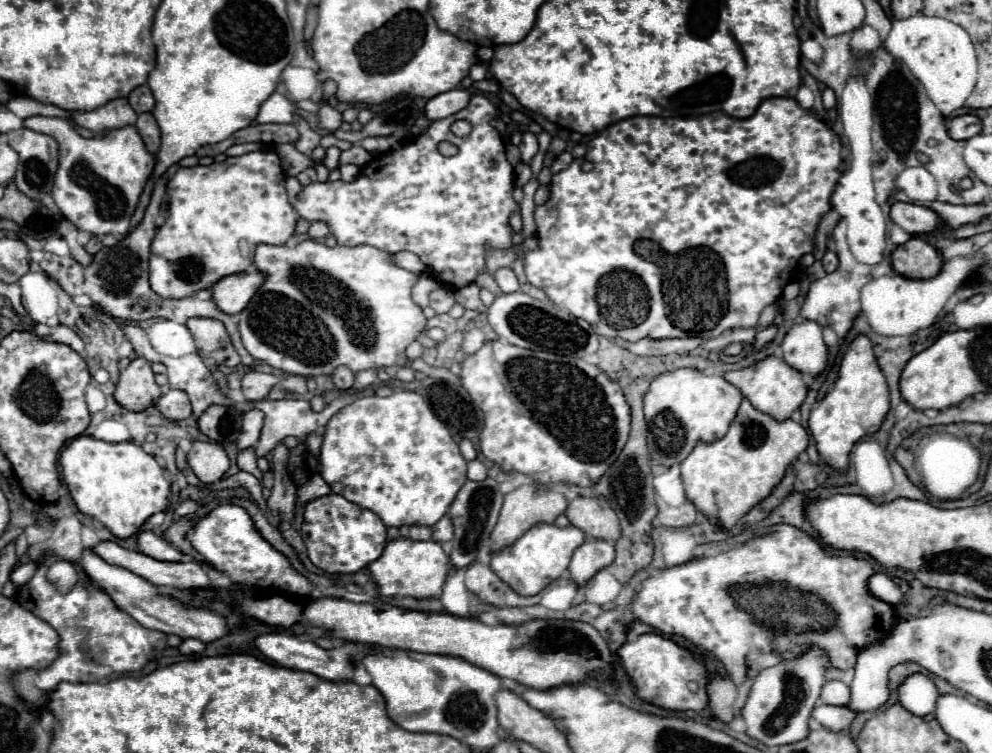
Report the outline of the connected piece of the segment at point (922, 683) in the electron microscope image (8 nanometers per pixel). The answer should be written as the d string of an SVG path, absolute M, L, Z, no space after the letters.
M924 674L908 676L898 688L900 704L914 716L934 712L934 684Z

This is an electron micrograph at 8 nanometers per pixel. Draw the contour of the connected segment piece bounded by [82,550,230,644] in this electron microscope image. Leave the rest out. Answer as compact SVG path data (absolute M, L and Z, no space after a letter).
M84 550L82 568L92 582L96 582L98 586L102 586L106 590L106 594L114 600L114 604L120 610L130 614L136 622L140 622L148 630L158 630L158 632L164 632L164 634L176 634L180 638L196 638L204 644L208 644L212 640L220 640L226 634L230 634L230 628L228 628L226 620L222 616L216 616L216 612L186 608L184 604L180 604L180 600L176 600L172 596L166 598L166 594L158 592L158 586L154 586L148 580L132 574L130 570L106 564L92 550Z

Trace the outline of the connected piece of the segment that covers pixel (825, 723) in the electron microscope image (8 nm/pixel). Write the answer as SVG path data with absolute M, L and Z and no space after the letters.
M816 706L812 710L812 720L826 730L848 730L856 720L856 712L848 706Z

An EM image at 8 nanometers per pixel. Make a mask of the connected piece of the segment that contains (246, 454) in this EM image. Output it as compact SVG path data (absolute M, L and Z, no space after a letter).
M246 448L246 450L242 450L242 452L238 454L238 458L236 458L236 464L238 464L238 468L240 468L240 470L250 472L250 474L254 474L258 480L262 480L263 474L258 470L258 466L256 466L254 448Z

